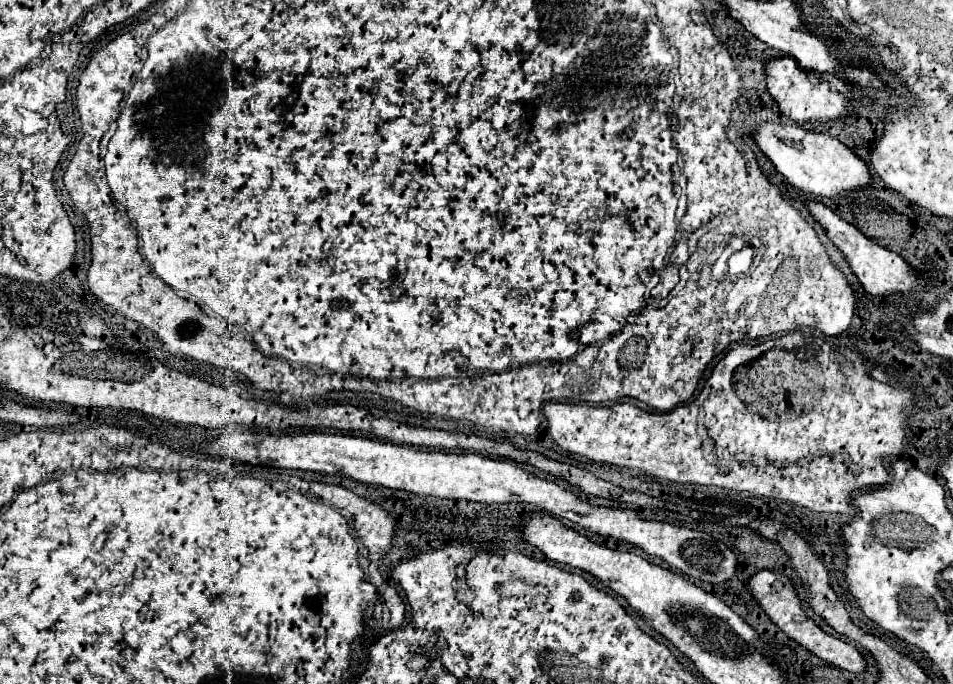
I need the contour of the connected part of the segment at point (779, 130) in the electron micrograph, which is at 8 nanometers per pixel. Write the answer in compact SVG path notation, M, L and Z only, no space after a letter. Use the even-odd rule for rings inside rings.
M761 124L755 132L755 140L759 148L765 152L765 156L775 164L775 168L797 188L837 198L837 196L849 196L851 192L859 188L867 188L873 182L873 176L869 172L869 166L865 160L861 160L851 148L841 144L837 138L825 132L805 132L797 124L781 126L781 124Z

